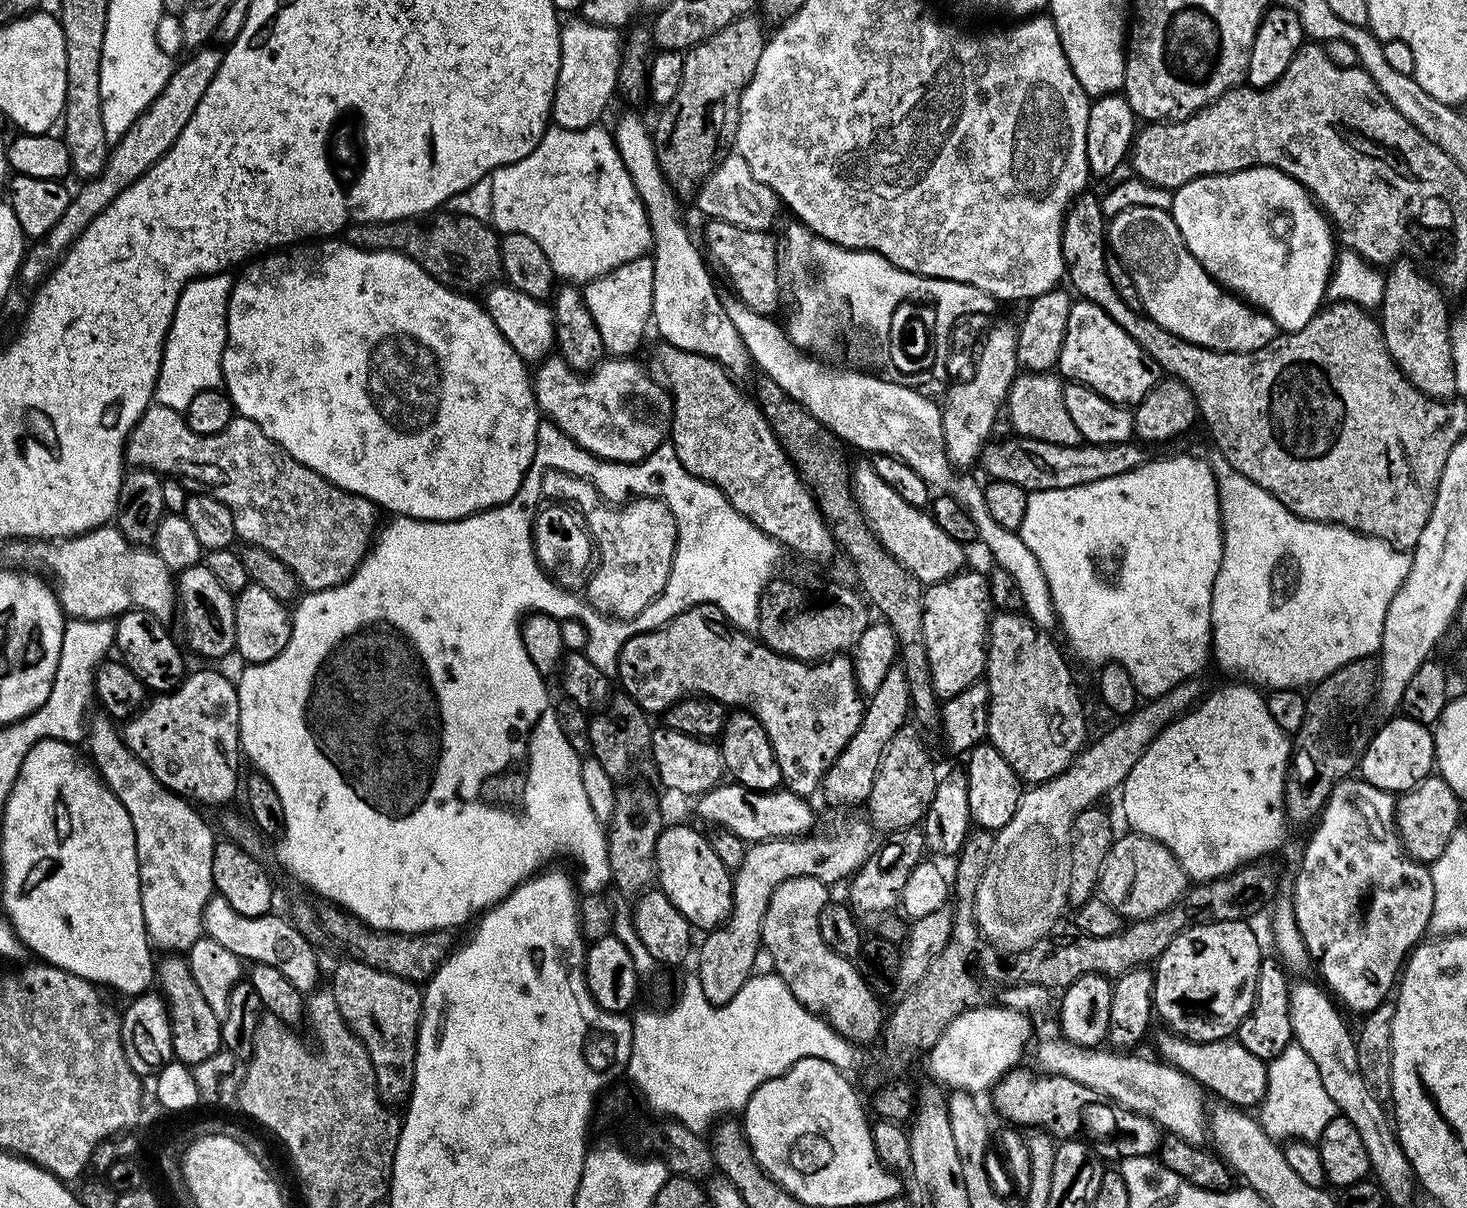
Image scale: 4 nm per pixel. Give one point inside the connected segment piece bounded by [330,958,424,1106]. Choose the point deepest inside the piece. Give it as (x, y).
(383, 1010)

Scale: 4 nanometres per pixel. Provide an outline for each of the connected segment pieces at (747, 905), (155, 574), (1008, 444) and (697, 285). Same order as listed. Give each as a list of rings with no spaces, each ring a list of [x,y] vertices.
[[[832,832],[829,836],[790,836],[783,840],[758,840],[749,843],[746,847],[746,858],[742,860],[742,866],[734,870],[732,878],[732,912],[727,920],[718,928],[711,929],[704,941],[699,941],[700,961],[694,968],[694,974],[700,980],[702,994],[714,1005],[728,1004],[738,990],[747,980],[752,979],[752,967],[754,966],[754,956],[762,946],[760,939],[760,923],[766,914],[766,910],[772,901],[774,890],[782,886],[790,878],[799,876],[809,876],[818,878],[823,884],[835,886],[839,880],[847,881],[856,875],[857,870],[868,861],[870,853],[873,851],[874,844],[868,841],[868,836],[864,832]]]
[[[115,526],[95,528],[81,536],[73,536],[67,540],[10,540],[3,545],[5,565],[16,570],[40,570],[45,564],[48,567],[47,575],[56,590],[56,596],[60,599],[60,606],[64,609],[64,615],[68,618],[81,620],[111,620],[121,616],[123,612],[129,612],[135,608],[141,608],[143,612],[154,614],[159,620],[171,621],[173,612],[177,611],[176,580],[174,573],[158,558],[154,550],[131,544],[128,539]]]
[[[1009,436],[997,442],[990,442],[985,445],[981,452],[980,466],[983,466],[987,477],[993,480],[1000,480],[1018,484],[1027,492],[1050,489],[1069,489],[1072,486],[1086,485],[1090,482],[1101,481],[1102,478],[1110,478],[1117,474],[1128,473],[1147,461],[1148,454],[1139,443],[1128,441],[1126,443],[1114,444],[1090,444],[1082,442],[1074,447],[1057,446],[1050,442],[1041,442],[1028,437]]]
[[[628,112],[619,118],[612,133],[623,165],[642,198],[651,226],[653,245],[650,250],[655,266],[654,328],[656,326],[665,343],[718,361],[733,379],[742,380],[754,366],[749,351],[739,337],[734,322],[727,317],[723,297],[718,294],[708,266],[684,224],[681,199],[658,166],[655,139],[649,125],[647,128],[638,115]]]

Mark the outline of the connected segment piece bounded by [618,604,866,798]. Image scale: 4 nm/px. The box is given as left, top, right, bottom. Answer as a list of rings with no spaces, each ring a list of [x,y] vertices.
[[[696,604],[692,608],[686,609],[682,614],[675,616],[668,623],[663,624],[661,628],[653,628],[651,632],[639,632],[638,635],[631,636],[620,651],[618,671],[620,671],[620,684],[624,687],[621,688],[623,695],[634,698],[634,702],[638,702],[640,709],[649,714],[655,714],[655,712],[656,714],[663,714],[669,706],[676,703],[677,700],[683,700],[686,696],[708,696],[729,709],[753,712],[758,718],[758,722],[762,722],[766,734],[774,746],[774,754],[780,767],[783,787],[787,791],[805,798],[812,798],[815,792],[817,795],[818,789],[824,783],[824,775],[830,770],[830,766],[838,758],[838,754],[842,754],[842,750],[850,742],[850,738],[854,738],[854,734],[864,717],[866,707],[865,697],[862,695],[860,687],[856,685],[856,671],[852,669],[851,659],[847,655],[829,656],[828,659],[819,662],[795,660],[789,656],[783,656],[770,650],[765,644],[761,644],[755,635],[743,632],[741,628],[735,628],[728,623],[717,604]]]

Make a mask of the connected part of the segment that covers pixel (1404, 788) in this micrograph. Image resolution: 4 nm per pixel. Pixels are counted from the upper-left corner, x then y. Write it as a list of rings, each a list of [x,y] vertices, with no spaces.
[[[1407,718],[1392,720],[1376,732],[1368,744],[1364,756],[1359,757],[1359,775],[1373,788],[1381,788],[1393,794],[1403,794],[1416,787],[1418,782],[1433,775],[1436,762],[1436,737],[1433,729]]]

